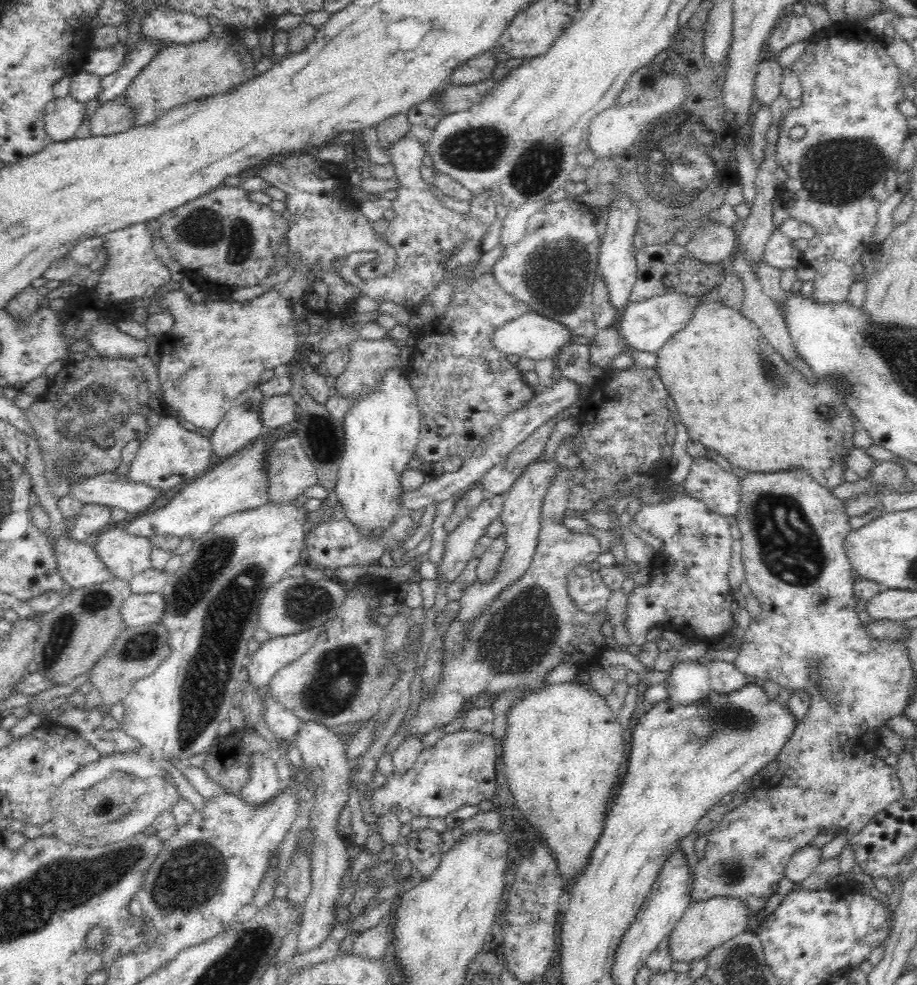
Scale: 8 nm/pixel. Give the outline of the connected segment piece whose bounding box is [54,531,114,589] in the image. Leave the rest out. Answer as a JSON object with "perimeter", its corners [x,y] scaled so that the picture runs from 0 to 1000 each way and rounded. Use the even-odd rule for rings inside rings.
{"perimeter":[[[73,539],[62,549],[59,562],[68,590],[79,598],[112,593],[124,585],[107,565],[103,555],[94,550],[75,548]]]}

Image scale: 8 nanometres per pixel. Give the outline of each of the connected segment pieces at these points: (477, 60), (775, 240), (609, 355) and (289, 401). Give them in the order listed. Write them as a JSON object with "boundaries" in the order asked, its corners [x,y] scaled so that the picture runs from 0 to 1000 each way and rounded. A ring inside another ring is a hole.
{"boundaries":[[[[537,50],[527,53],[495,69],[490,78],[491,86],[519,85],[519,82],[534,80],[537,70],[542,64],[535,53]]],[[[846,230],[843,238],[840,238],[831,262],[839,269],[853,274],[868,273],[876,267],[875,257],[864,249],[864,244],[853,237],[851,230]]],[[[666,332],[650,335],[649,340],[640,348],[642,351],[641,371],[656,375],[667,363],[685,353],[677,342],[673,342],[672,335]]],[[[316,399],[290,402],[284,414],[284,422],[289,437],[305,435],[305,432],[325,425],[323,406]]]]}

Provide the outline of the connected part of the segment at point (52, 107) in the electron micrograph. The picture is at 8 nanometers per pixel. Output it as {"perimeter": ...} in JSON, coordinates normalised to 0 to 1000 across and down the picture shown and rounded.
{"perimeter":[[[76,96],[59,99],[49,111],[49,132],[59,144],[79,142],[95,120],[94,108]]]}

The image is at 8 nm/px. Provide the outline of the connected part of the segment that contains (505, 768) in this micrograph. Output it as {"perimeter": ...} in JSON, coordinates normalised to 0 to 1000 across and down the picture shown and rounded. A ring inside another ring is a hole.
{"perimeter":[[[624,689],[619,692],[606,693],[589,697],[578,703],[574,709],[565,709],[552,725],[552,743],[549,752],[545,754],[547,758],[547,786],[550,792],[555,797],[555,802],[559,806],[563,813],[563,818],[574,829],[576,837],[583,838],[588,843],[591,850],[591,855],[595,859],[600,859],[606,874],[609,874],[609,882],[611,887],[615,888],[615,892],[628,891],[635,885],[636,879],[639,877],[643,864],[648,863],[648,859],[652,857],[652,851],[658,842],[658,835],[661,828],[661,818],[664,818],[663,810],[665,810],[665,801],[670,796],[676,774],[678,774],[678,766],[680,757],[680,739],[672,728],[672,722],[668,722],[663,717],[660,707],[654,706],[650,699],[637,691],[628,691]]]}

